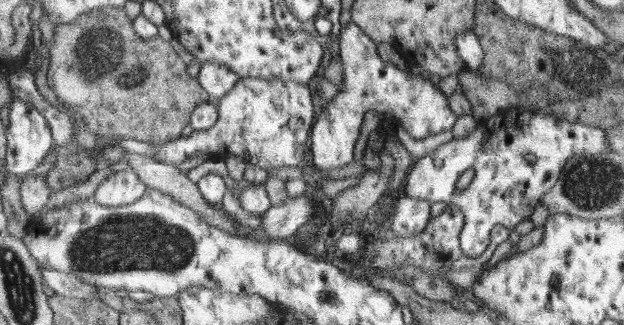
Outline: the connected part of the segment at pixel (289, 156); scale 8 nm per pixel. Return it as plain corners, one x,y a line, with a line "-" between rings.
239,78
232,91
217,104
221,117
213,128
194,131
189,136
172,140
172,143
158,145
154,158
160,163
178,165
196,153
222,158
231,154
264,170
300,166
306,159
308,140
312,139
316,121
314,99
306,85
278,78

